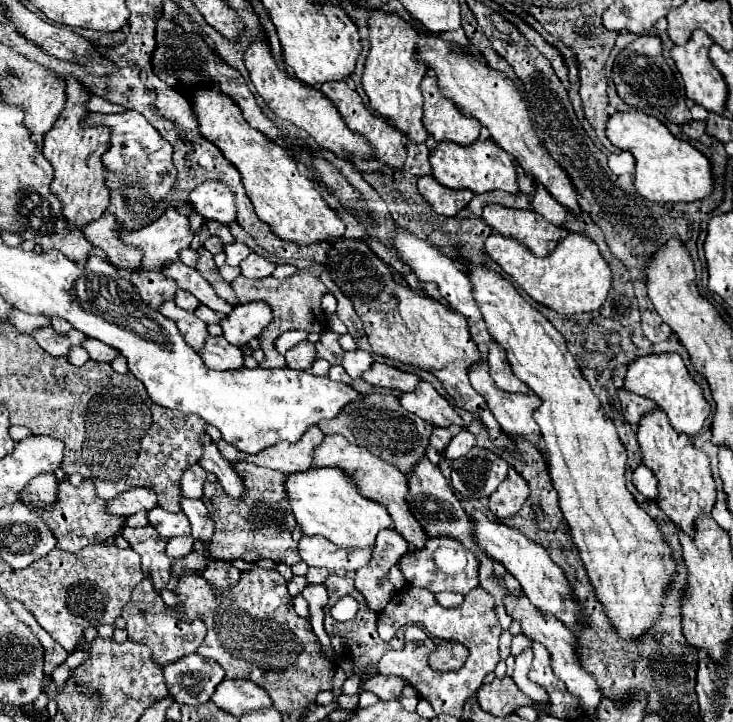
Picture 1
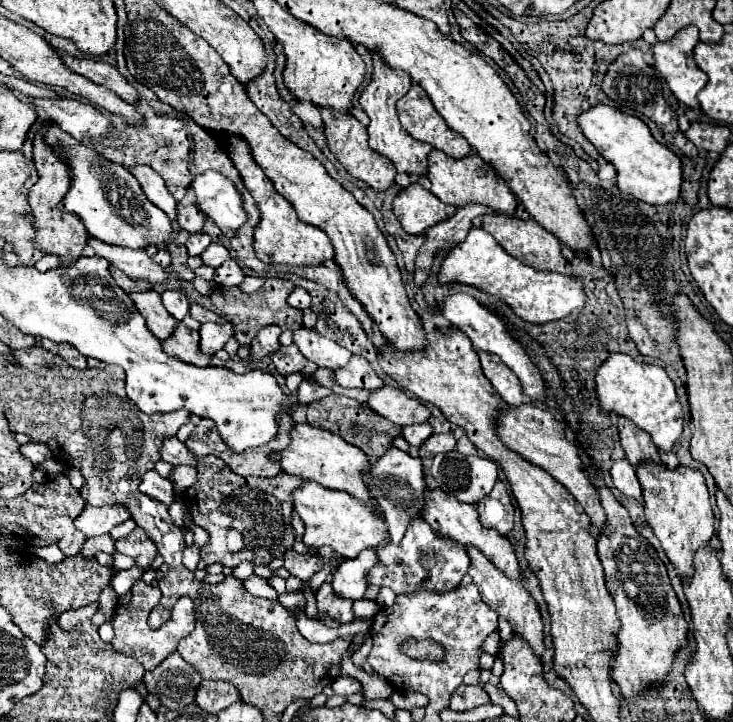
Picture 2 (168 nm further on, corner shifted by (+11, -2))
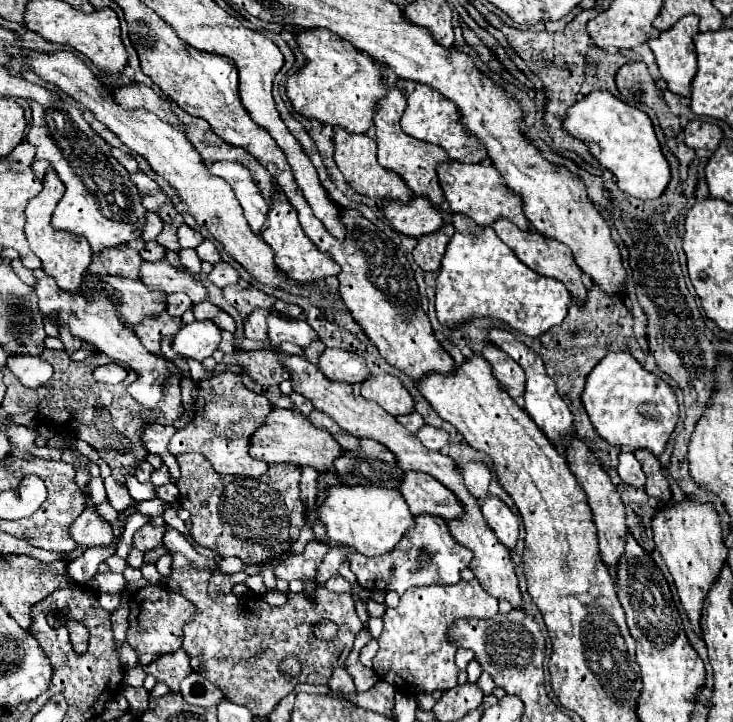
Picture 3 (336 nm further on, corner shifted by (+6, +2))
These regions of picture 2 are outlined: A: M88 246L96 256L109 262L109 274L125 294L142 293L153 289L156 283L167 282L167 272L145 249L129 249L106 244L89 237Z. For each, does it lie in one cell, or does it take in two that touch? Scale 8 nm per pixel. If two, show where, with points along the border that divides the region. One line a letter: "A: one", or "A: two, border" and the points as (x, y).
A: two, border (109, 265), (117, 267), (134, 279), (146, 280), (153, 284)

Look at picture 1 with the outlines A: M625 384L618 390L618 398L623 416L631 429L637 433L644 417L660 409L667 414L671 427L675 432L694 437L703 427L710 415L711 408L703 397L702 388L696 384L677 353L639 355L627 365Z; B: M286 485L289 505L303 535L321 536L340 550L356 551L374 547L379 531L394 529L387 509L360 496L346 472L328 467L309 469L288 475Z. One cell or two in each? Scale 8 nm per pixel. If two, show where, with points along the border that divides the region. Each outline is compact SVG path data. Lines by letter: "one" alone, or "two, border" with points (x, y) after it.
A: two, border (622, 388), (648, 398), (657, 407)
B: one

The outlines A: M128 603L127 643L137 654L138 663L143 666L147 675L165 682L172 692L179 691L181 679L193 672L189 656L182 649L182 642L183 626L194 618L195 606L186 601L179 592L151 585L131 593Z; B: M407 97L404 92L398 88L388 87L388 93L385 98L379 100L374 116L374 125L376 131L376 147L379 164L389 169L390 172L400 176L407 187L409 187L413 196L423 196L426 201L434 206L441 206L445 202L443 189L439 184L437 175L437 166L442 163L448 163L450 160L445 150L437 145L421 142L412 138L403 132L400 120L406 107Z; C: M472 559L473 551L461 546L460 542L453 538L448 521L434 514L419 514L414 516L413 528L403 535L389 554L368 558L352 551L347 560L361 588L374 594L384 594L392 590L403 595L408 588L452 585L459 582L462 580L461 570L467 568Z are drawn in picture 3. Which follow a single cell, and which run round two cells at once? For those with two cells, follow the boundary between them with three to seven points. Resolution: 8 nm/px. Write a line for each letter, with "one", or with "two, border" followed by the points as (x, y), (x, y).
A: two, border (181, 649), (160, 655), (143, 666)
B: one
C: one

